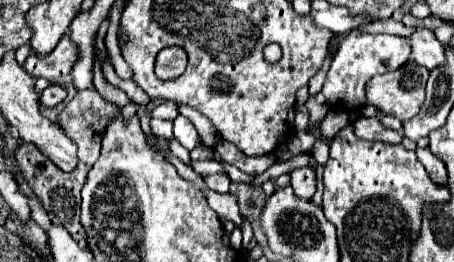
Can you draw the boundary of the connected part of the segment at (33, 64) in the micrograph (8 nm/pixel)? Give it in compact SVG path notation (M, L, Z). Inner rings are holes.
M63 35L57 47L49 55L31 53L25 61L25 71L33 77L43 77L51 83L57 83L73 69L77 59L79 59L79 53L75 43L69 39L69 35Z

